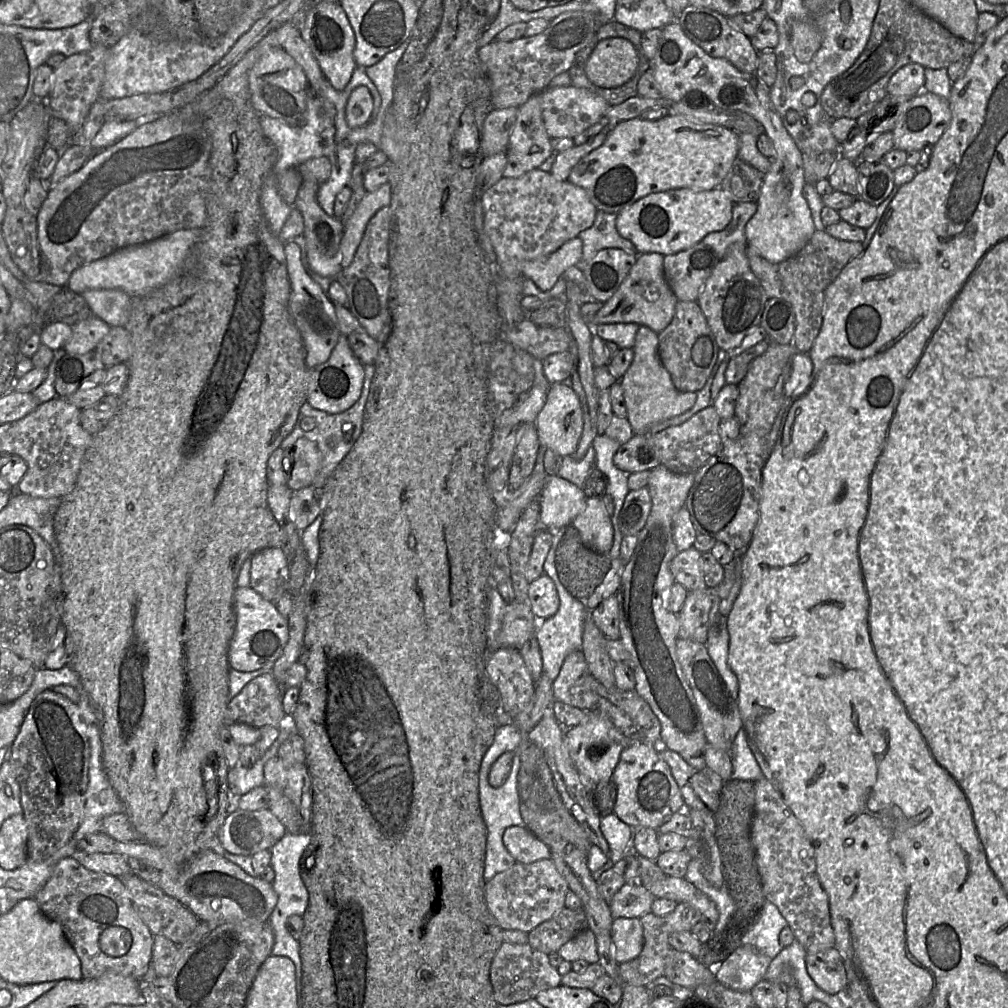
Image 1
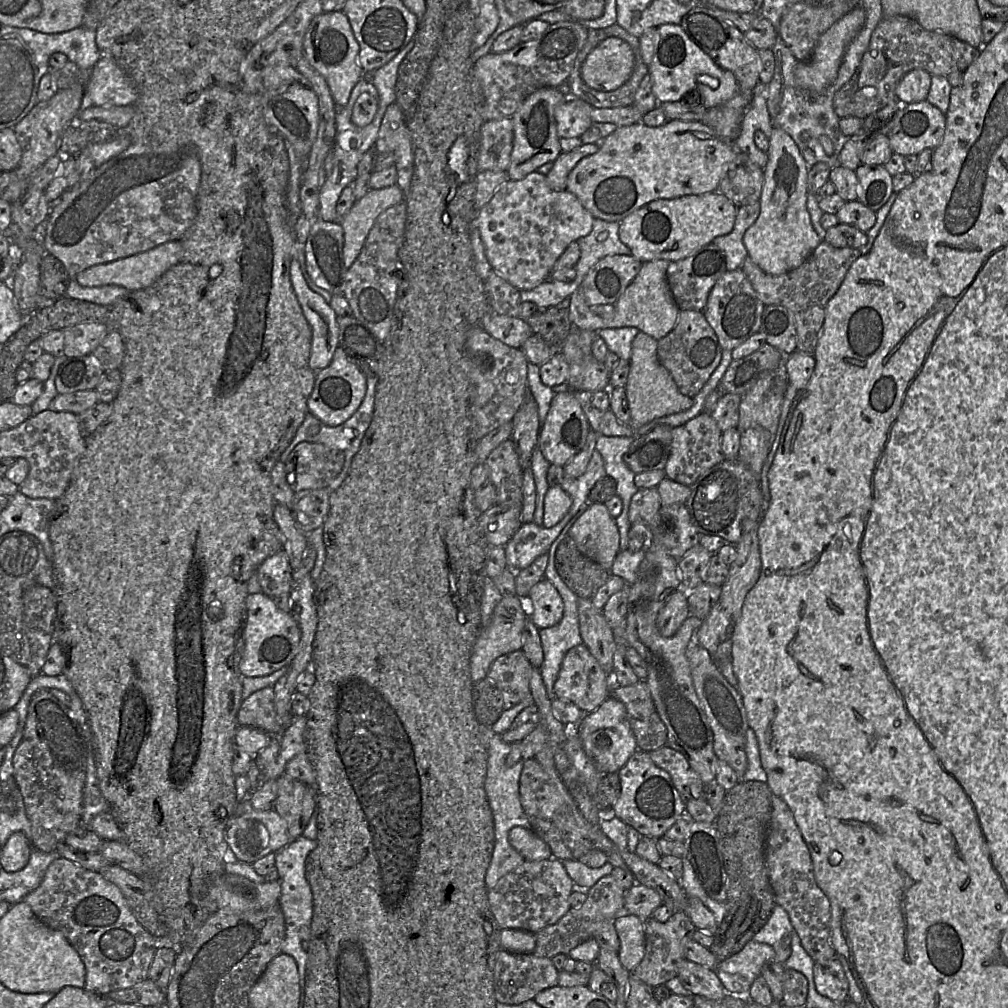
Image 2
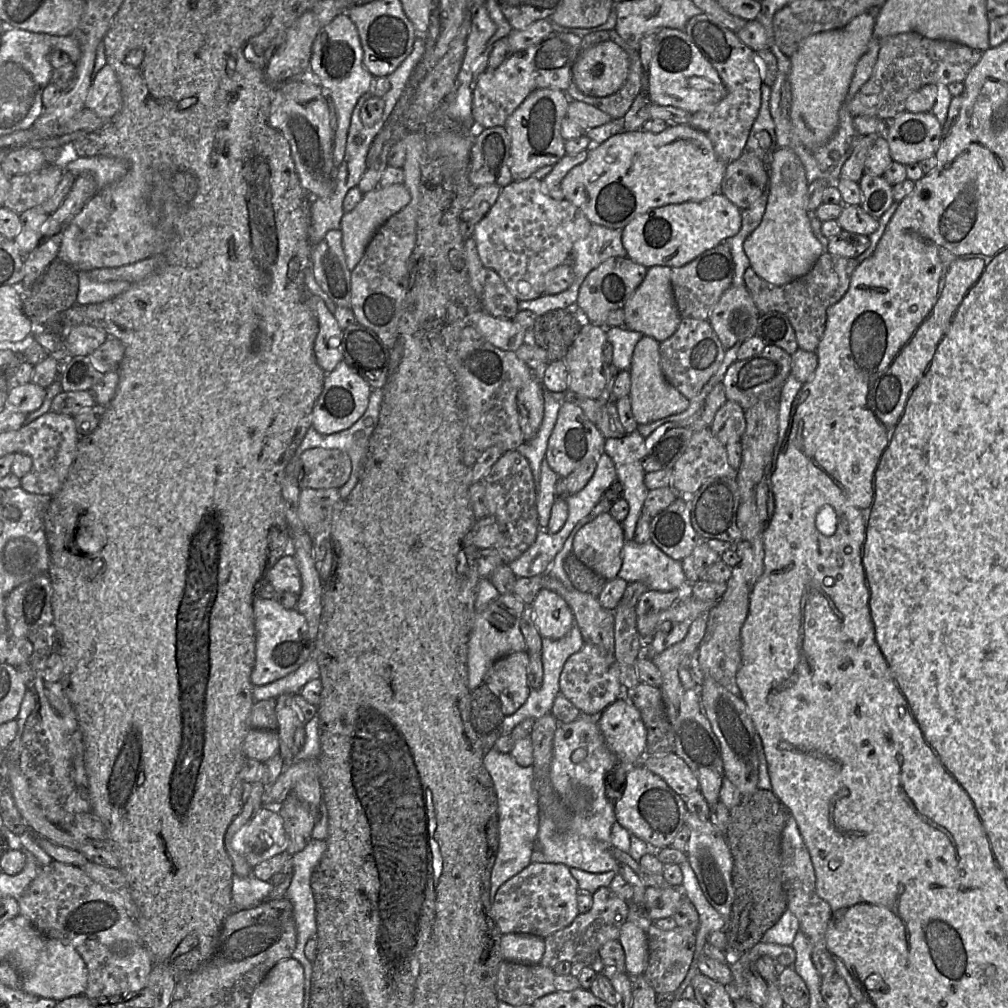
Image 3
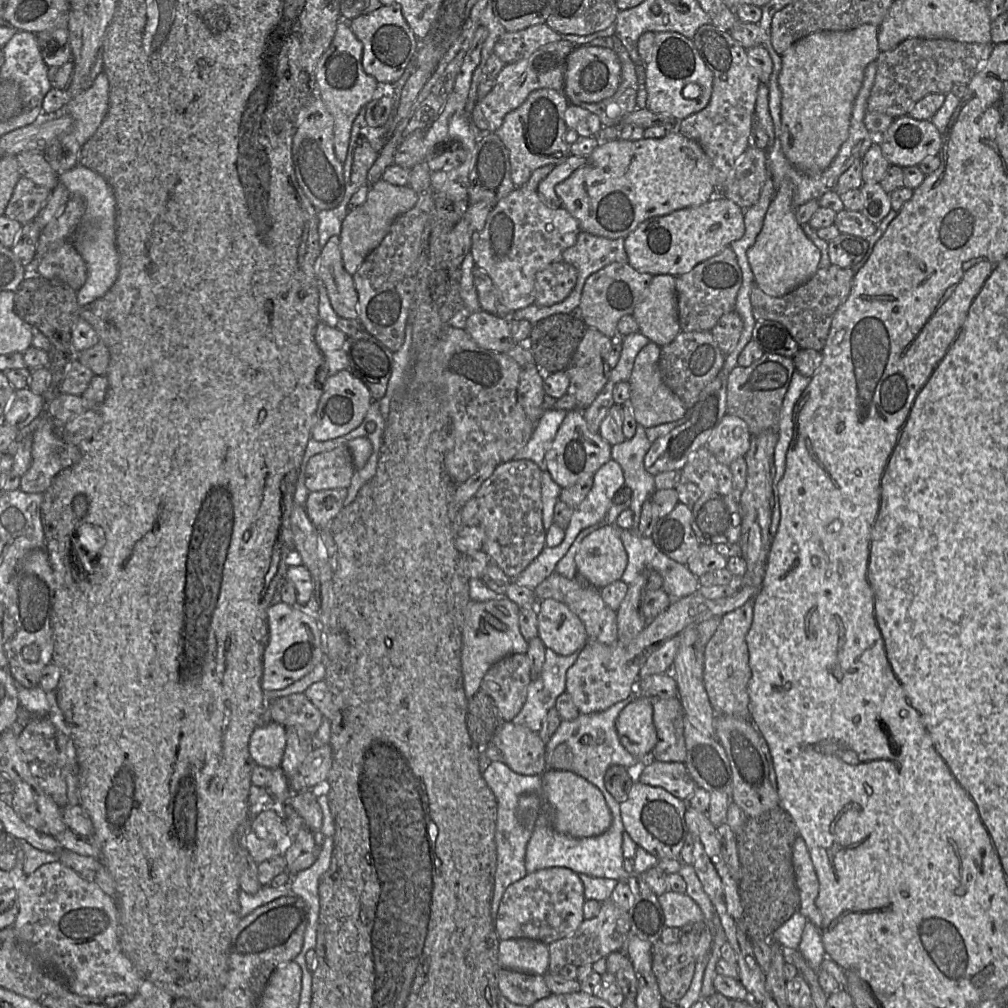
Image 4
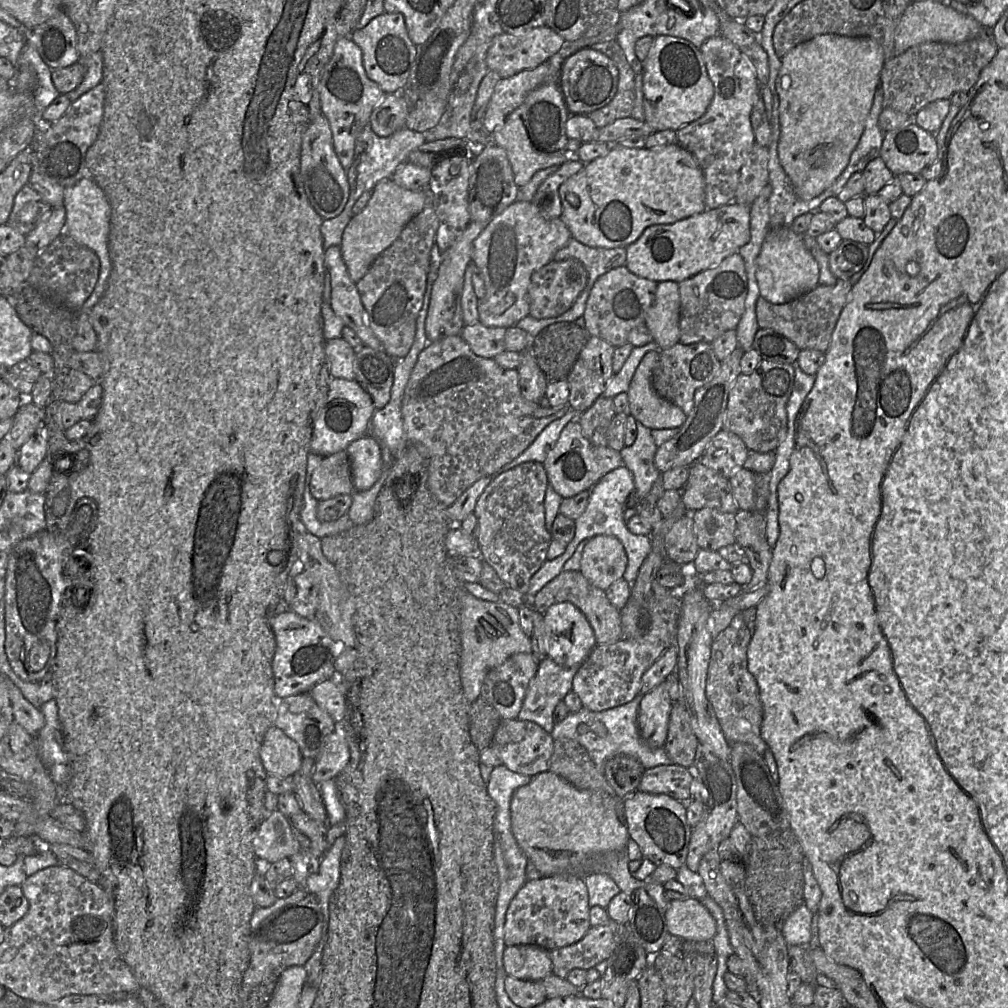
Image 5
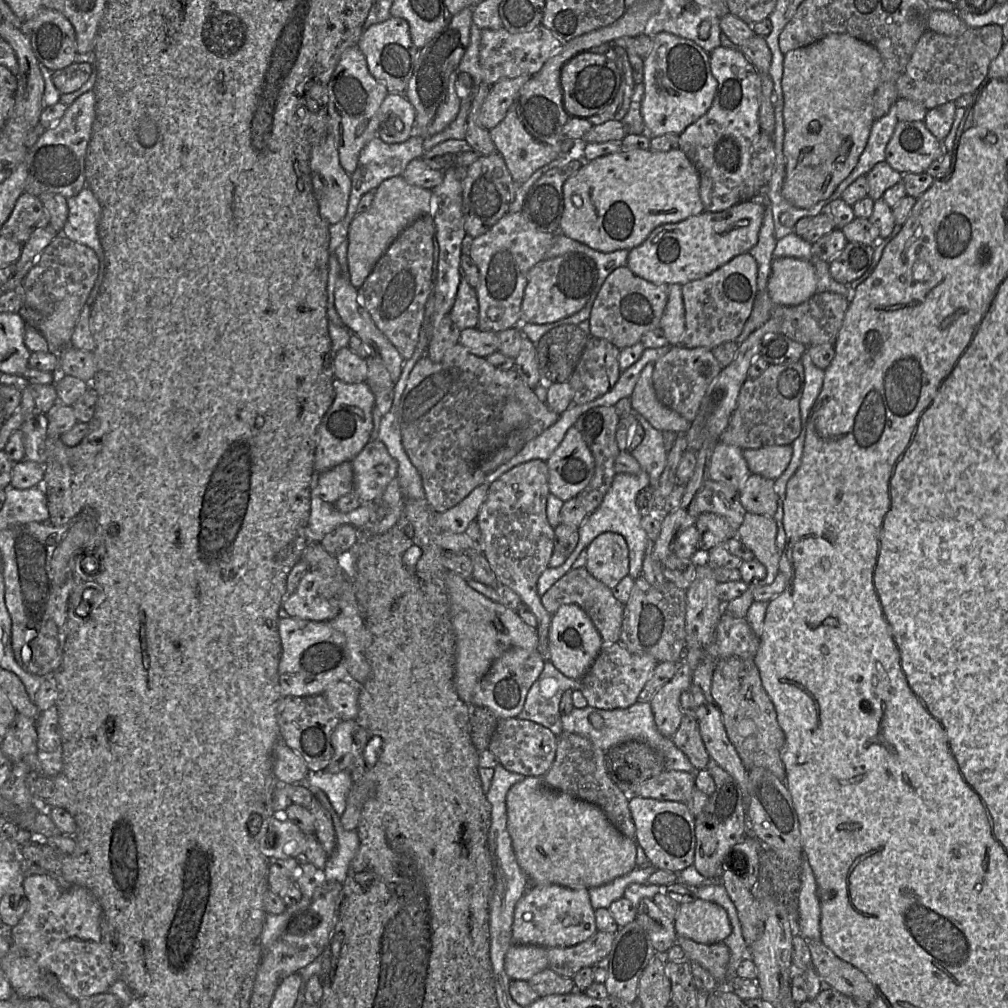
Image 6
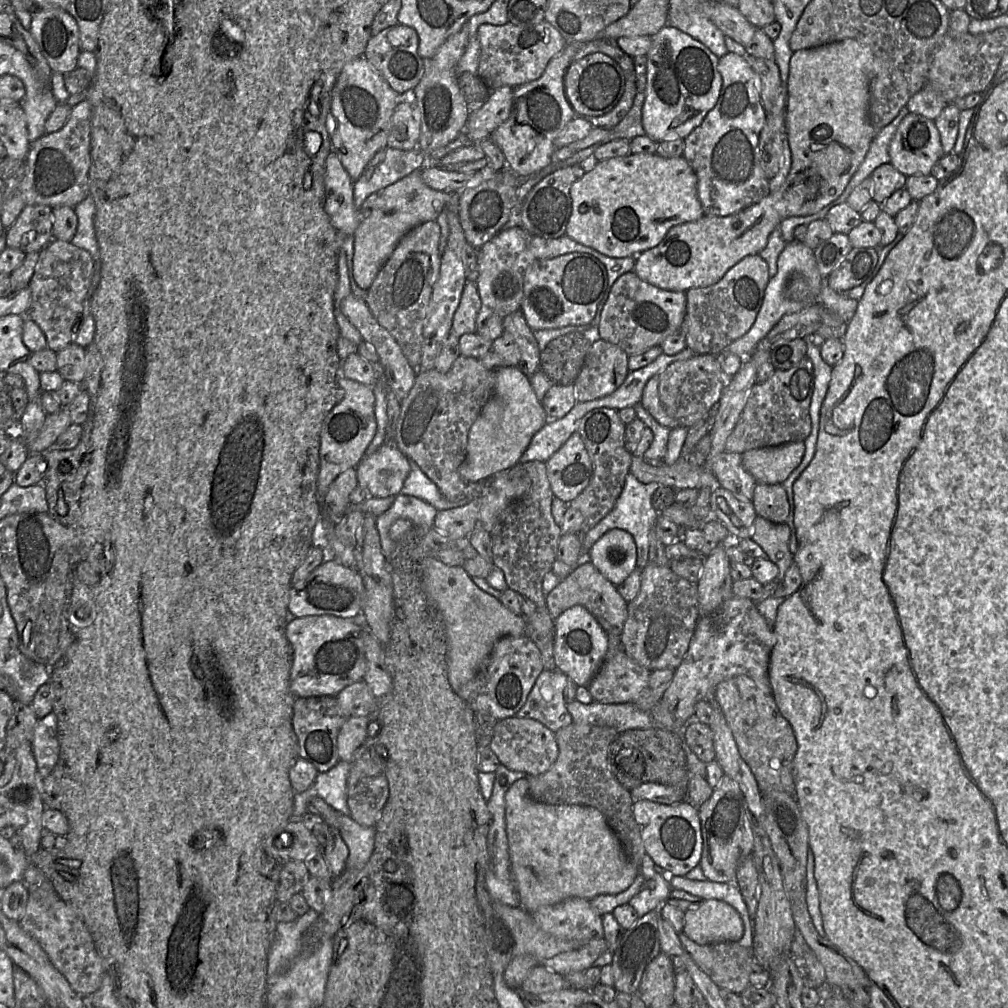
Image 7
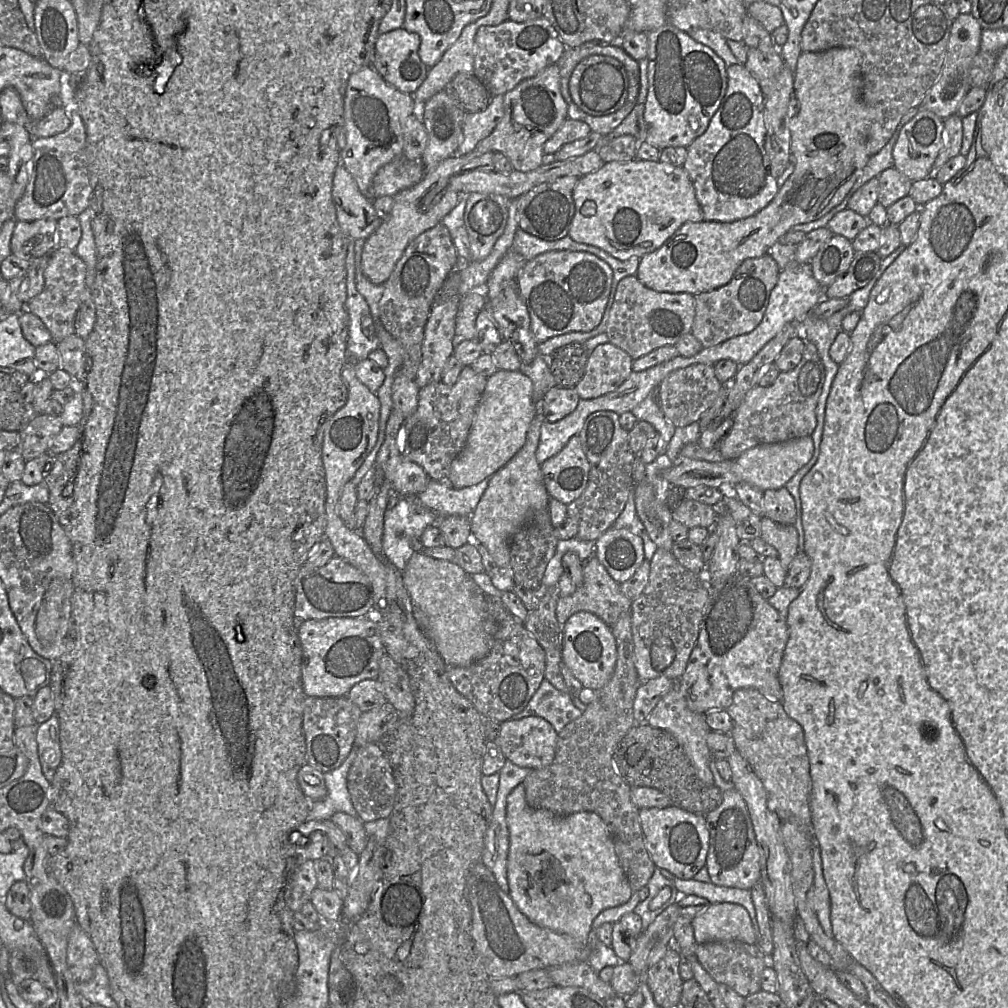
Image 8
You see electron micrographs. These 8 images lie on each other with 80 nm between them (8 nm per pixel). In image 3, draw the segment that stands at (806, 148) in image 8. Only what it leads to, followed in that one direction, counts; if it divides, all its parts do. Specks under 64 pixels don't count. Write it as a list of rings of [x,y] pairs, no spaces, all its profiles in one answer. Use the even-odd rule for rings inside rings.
[[[863,13],[840,29],[819,32],[805,38],[789,57],[791,88],[790,121],[795,137],[808,149],[825,145],[839,125],[842,107],[859,59],[867,52],[876,17]],[[720,192],[702,201],[668,204],[639,215],[622,229],[622,244],[631,260],[647,268],[656,265],[681,267],[722,244],[725,239],[735,236],[741,229],[741,223],[741,210]]]

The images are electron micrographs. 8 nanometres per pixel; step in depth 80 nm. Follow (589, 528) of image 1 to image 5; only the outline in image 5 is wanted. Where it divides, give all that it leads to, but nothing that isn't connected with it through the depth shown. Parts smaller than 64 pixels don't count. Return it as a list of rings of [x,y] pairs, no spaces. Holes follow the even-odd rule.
[[[597,535],[587,540],[580,573],[595,587],[606,590],[623,578],[627,554],[621,541],[613,535]]]

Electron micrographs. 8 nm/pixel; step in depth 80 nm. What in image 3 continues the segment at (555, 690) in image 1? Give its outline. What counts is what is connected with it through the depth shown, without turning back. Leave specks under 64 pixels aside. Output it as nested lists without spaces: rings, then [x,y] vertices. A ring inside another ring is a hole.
[[[584,644],[564,664],[559,679],[559,694],[566,697],[581,715],[599,715],[608,706],[624,698],[624,688],[619,680],[619,667],[614,654],[593,644]]]

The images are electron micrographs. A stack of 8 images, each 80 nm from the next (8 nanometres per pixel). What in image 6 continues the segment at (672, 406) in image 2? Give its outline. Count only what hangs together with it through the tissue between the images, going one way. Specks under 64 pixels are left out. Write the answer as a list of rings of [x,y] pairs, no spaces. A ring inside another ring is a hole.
[[[653,362],[648,363],[641,371],[629,398],[633,411],[641,414],[660,431],[685,433],[691,422],[659,401],[653,385],[653,371]]]

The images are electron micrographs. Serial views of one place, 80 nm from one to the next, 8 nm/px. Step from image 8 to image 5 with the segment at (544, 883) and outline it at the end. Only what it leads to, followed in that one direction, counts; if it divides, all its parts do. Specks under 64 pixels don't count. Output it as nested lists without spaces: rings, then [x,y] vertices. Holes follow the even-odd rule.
[[[551,771],[533,776],[528,784],[514,791],[510,814],[512,833],[518,846],[543,877],[558,874],[583,877],[596,873],[603,857],[625,850],[630,838],[627,826],[617,817],[613,798],[603,792],[578,789]]]

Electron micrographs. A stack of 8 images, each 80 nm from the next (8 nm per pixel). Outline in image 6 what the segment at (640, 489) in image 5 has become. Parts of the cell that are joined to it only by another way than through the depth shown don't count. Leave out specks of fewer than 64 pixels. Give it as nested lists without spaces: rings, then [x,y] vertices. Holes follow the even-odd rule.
[[[632,414],[643,427],[644,438],[637,447],[628,452],[639,462],[642,471],[648,474],[649,486],[657,487],[667,459],[663,432],[654,428],[641,414]]]

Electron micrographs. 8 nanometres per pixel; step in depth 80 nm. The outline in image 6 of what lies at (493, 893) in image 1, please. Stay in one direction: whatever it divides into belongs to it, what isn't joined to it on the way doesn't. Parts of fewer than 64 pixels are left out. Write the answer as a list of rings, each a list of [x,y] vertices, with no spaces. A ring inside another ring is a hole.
[[[538,884],[530,886],[516,903],[511,935],[513,943],[551,948],[577,945],[597,931],[595,910],[591,906],[588,889]]]

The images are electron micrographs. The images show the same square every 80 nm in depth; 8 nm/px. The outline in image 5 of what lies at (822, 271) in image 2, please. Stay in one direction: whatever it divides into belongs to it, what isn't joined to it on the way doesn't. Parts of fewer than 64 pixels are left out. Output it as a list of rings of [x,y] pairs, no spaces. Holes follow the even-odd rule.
[[[838,279],[835,285],[817,285],[808,293],[784,304],[774,304],[759,296],[756,301],[756,317],[759,328],[773,329],[801,349],[826,352],[841,311],[851,293],[849,279]]]

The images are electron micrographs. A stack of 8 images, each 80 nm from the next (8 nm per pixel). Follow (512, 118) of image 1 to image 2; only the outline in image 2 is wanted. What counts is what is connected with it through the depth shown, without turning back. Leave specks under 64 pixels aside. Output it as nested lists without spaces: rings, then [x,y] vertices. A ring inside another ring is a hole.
[[[511,117],[484,121],[477,158],[478,171],[505,171],[509,168],[513,144]]]

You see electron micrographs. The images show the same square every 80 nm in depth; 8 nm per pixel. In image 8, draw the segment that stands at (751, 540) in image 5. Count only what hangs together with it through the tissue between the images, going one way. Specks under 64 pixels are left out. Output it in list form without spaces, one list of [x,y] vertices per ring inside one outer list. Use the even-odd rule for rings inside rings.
[[[762,517],[760,538],[777,550],[782,566],[788,569],[798,553],[798,533],[795,527]]]

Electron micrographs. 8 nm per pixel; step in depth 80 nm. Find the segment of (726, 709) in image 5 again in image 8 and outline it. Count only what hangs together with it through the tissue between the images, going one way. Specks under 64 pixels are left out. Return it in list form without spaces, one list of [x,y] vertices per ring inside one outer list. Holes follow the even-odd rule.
[[[753,688],[737,690],[727,712],[733,722],[730,735],[736,749],[762,782],[769,808],[782,821],[795,821],[812,834],[810,809],[812,780],[801,726],[787,715],[782,703],[771,700]]]

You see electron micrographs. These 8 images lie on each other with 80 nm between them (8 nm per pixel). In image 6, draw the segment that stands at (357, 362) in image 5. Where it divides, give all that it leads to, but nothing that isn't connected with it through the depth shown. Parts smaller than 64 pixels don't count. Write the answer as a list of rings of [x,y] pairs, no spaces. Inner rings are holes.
[[[369,355],[365,361],[367,364],[365,383],[374,394],[375,406],[384,415],[392,406],[395,383],[380,358]]]

